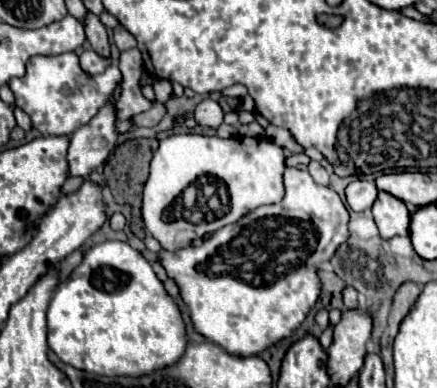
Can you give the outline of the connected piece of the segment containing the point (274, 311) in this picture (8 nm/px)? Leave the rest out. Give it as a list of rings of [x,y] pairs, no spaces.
[[[285,169],[285,197],[281,203],[259,207],[237,223],[231,223],[209,239],[201,247],[185,247],[175,253],[165,249],[151,253],[141,251],[147,261],[159,261],[179,287],[179,295],[189,309],[193,329],[207,341],[219,345],[233,357],[253,357],[261,351],[277,345],[279,341],[291,337],[301,323],[307,319],[309,311],[315,307],[321,295],[319,265],[331,261],[335,249],[349,239],[349,211],[331,187],[321,187],[303,169]]]

